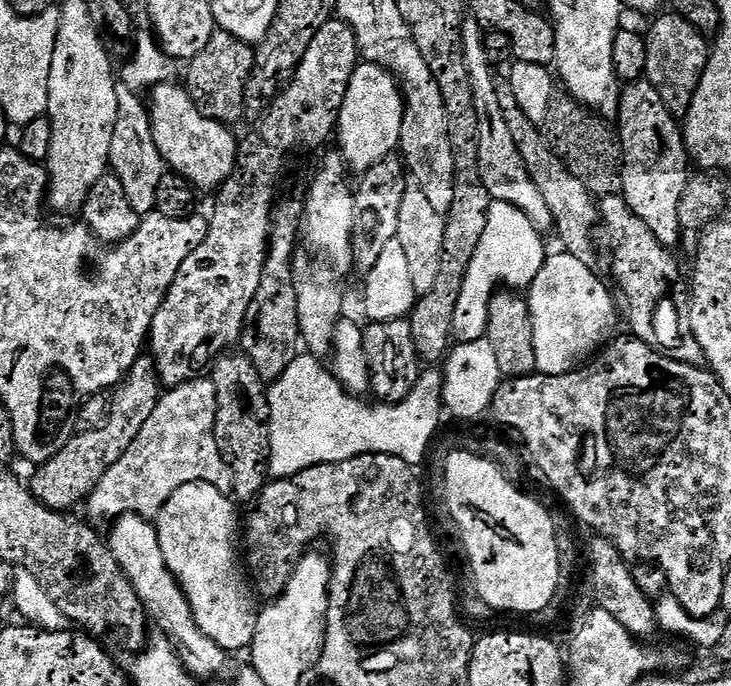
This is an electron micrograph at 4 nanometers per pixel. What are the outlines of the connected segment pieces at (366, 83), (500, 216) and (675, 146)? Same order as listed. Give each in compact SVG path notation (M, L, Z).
M365 62L357 65L343 99L336 135L339 151L353 173L366 173L399 147L404 107L403 91L392 72Z
M493 200L488 207L482 237L471 256L470 266L463 276L462 288L458 294L451 323L452 337L457 343L470 343L485 337L489 302L497 288L524 290L531 285L548 255L543 240L543 235L524 211L518 210L512 203Z
M646 78L627 83L623 87L616 122L620 124L618 135L624 151L621 197L625 199L634 214L646 224L661 245L674 248L678 240L682 238L678 222L678 204L690 177L690 169L688 170L690 153L681 123L662 102L658 90L655 90L653 84Z

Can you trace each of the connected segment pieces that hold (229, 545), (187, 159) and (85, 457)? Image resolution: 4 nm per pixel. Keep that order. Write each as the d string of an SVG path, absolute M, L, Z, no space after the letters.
M187 484L174 490L174 494L170 494L170 498L164 503L159 514L154 517L158 542L166 566L184 591L192 617L201 628L202 634L212 639L217 646L224 648L229 654L236 654L239 648L247 649L251 645L258 615L258 604L252 601L254 592L250 587L241 553L238 551L238 529L241 527L242 520L236 517L236 509L238 509L237 505L214 486Z
M176 82L159 84L151 89L152 137L158 146L160 157L173 173L179 173L189 185L197 189L219 189L236 169L237 137L232 137L233 129L229 125L211 120L192 101L192 95L187 87L180 85L179 88L177 84Z
M141 355L113 389L109 399L109 414L103 425L94 431L75 433L62 448L55 451L53 457L39 465L31 478L28 478L31 494L56 511L68 512L76 504L81 505L96 488L102 474L118 462L130 443L134 442L138 431L142 430L146 418L150 418L161 398L162 388L156 375L155 361L149 355Z

